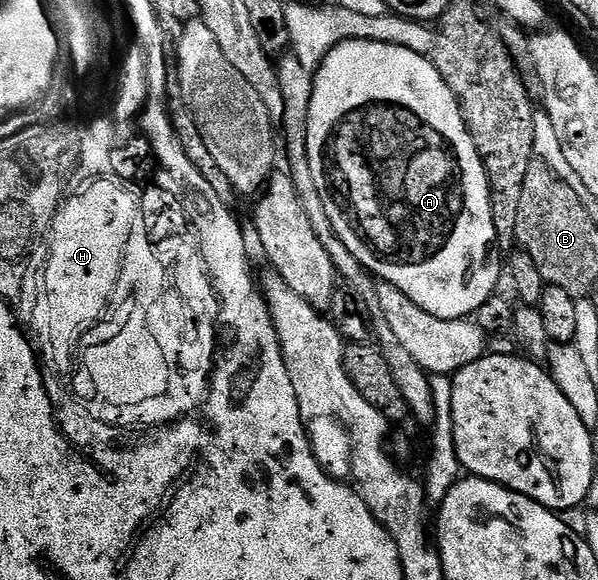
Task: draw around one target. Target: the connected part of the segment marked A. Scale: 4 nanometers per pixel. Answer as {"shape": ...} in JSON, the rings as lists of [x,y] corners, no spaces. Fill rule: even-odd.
{"shape":[[[344,41],[336,45],[323,59],[313,78],[310,117],[307,119],[307,152],[310,156],[312,177],[319,187],[327,218],[347,250],[359,265],[386,285],[399,287],[411,303],[423,307],[439,319],[469,319],[487,299],[498,292],[497,261],[493,258],[497,243],[495,223],[492,222],[492,199],[489,197],[489,179],[484,163],[476,150],[472,136],[465,125],[460,103],[440,77],[433,62],[424,53],[416,53],[402,45],[378,41]]]}

